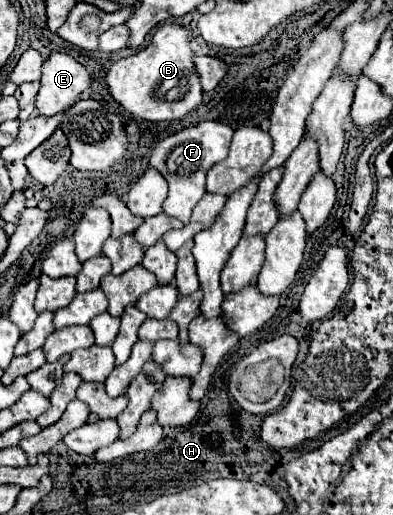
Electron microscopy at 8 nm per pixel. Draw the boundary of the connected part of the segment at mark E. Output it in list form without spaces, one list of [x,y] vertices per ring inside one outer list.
[[[53,53],[43,63],[43,75],[35,95],[35,109],[41,115],[57,115],[75,103],[89,89],[91,79],[83,65],[67,53]]]

